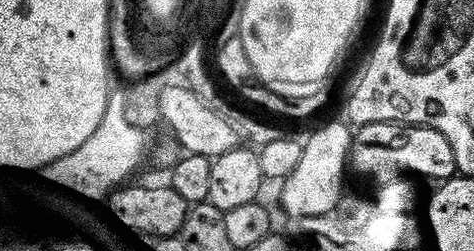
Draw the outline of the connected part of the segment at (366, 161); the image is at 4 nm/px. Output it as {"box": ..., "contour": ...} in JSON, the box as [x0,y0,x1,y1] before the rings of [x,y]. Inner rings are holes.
{"box":[351,120,457,182],"contour":[[[379,120],[360,125],[356,129],[351,140],[351,168],[352,171],[354,168],[355,171],[370,176],[373,182],[380,182],[406,174],[412,174],[417,178],[422,178],[421,176],[448,178],[457,172],[457,163],[451,142],[447,142],[447,138],[439,130],[429,128],[425,124],[403,124],[400,120]]]}

